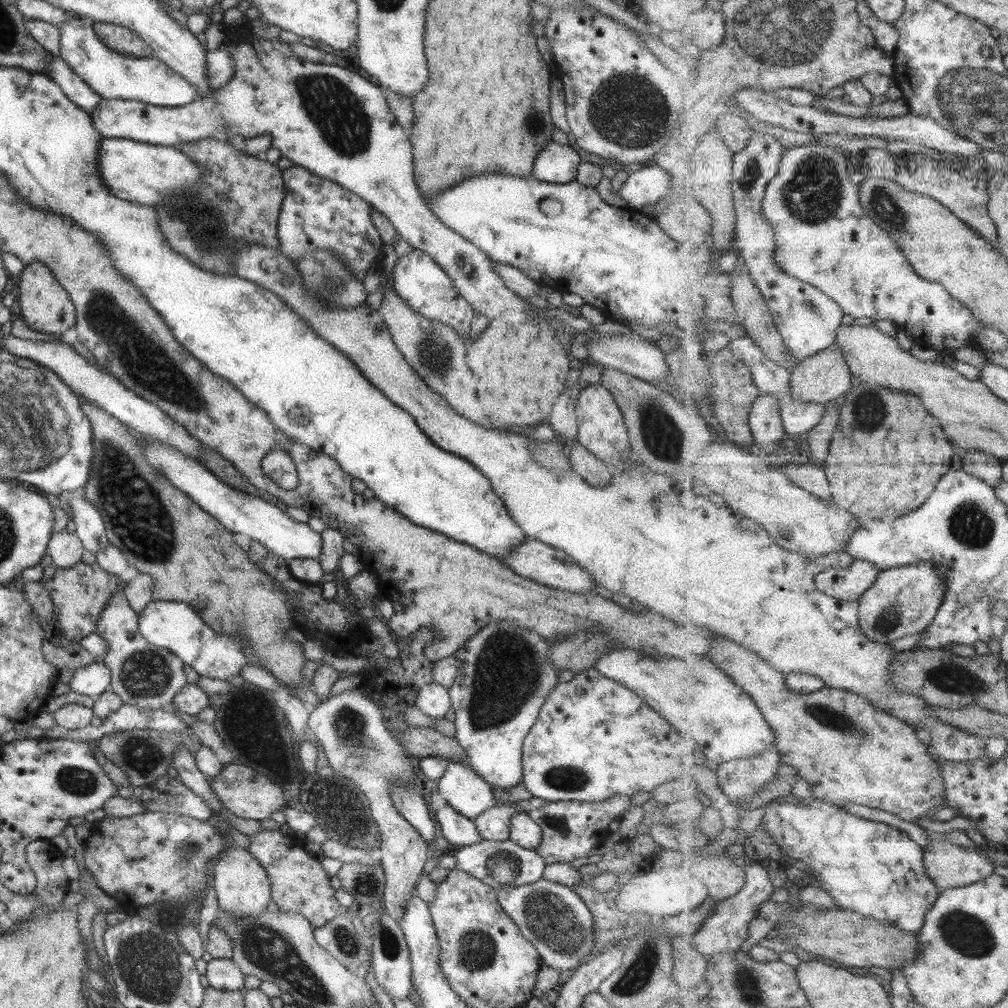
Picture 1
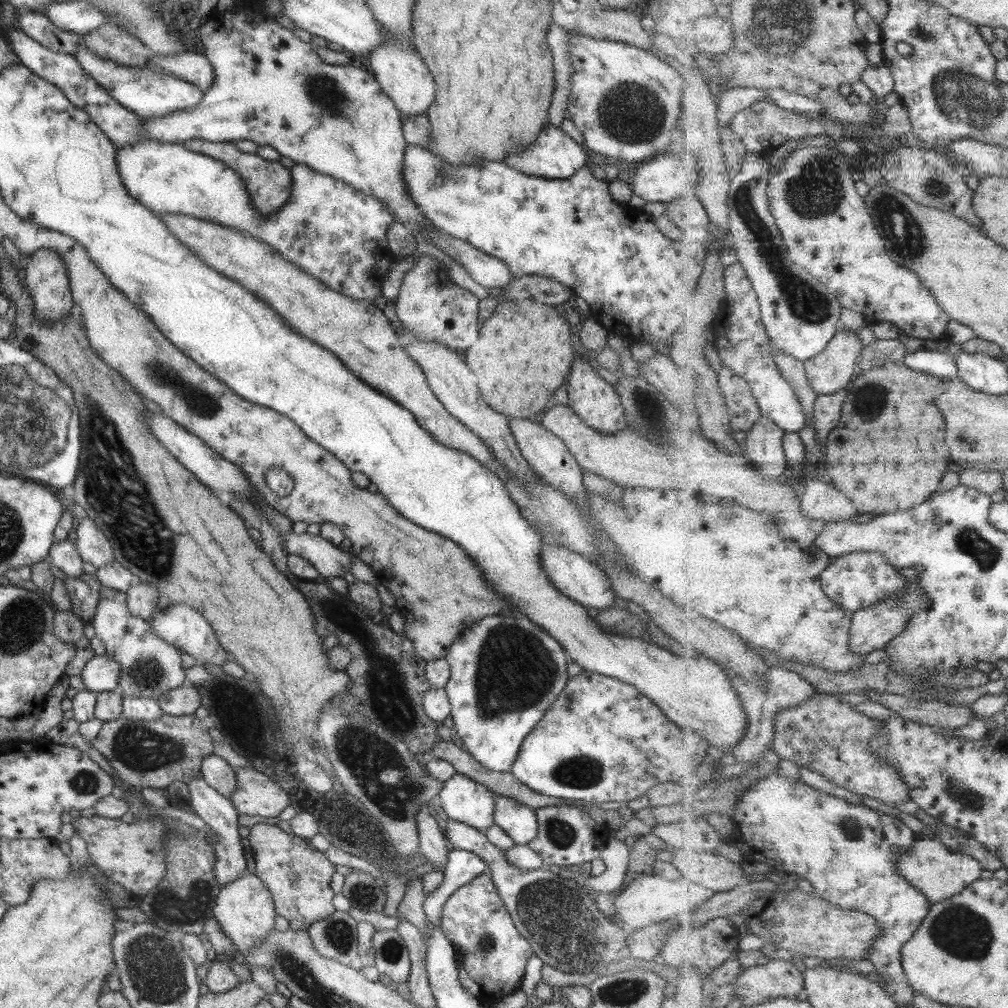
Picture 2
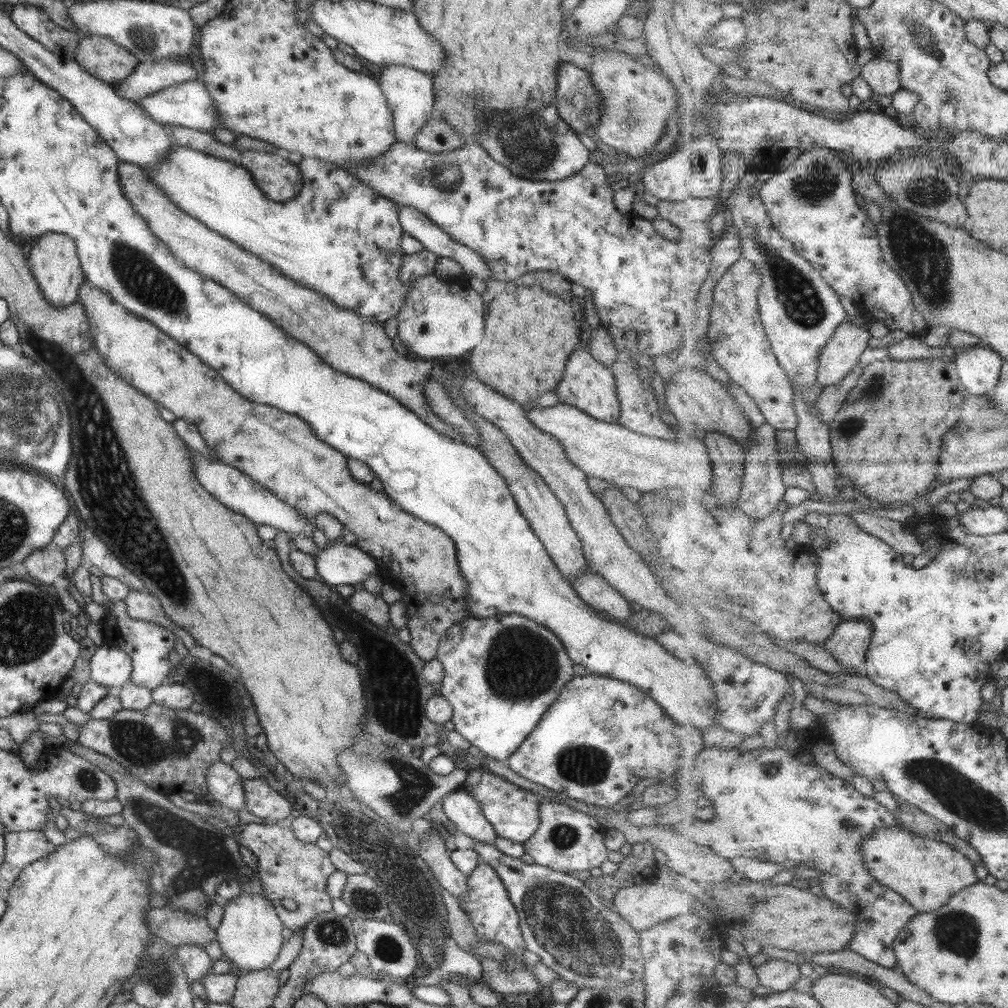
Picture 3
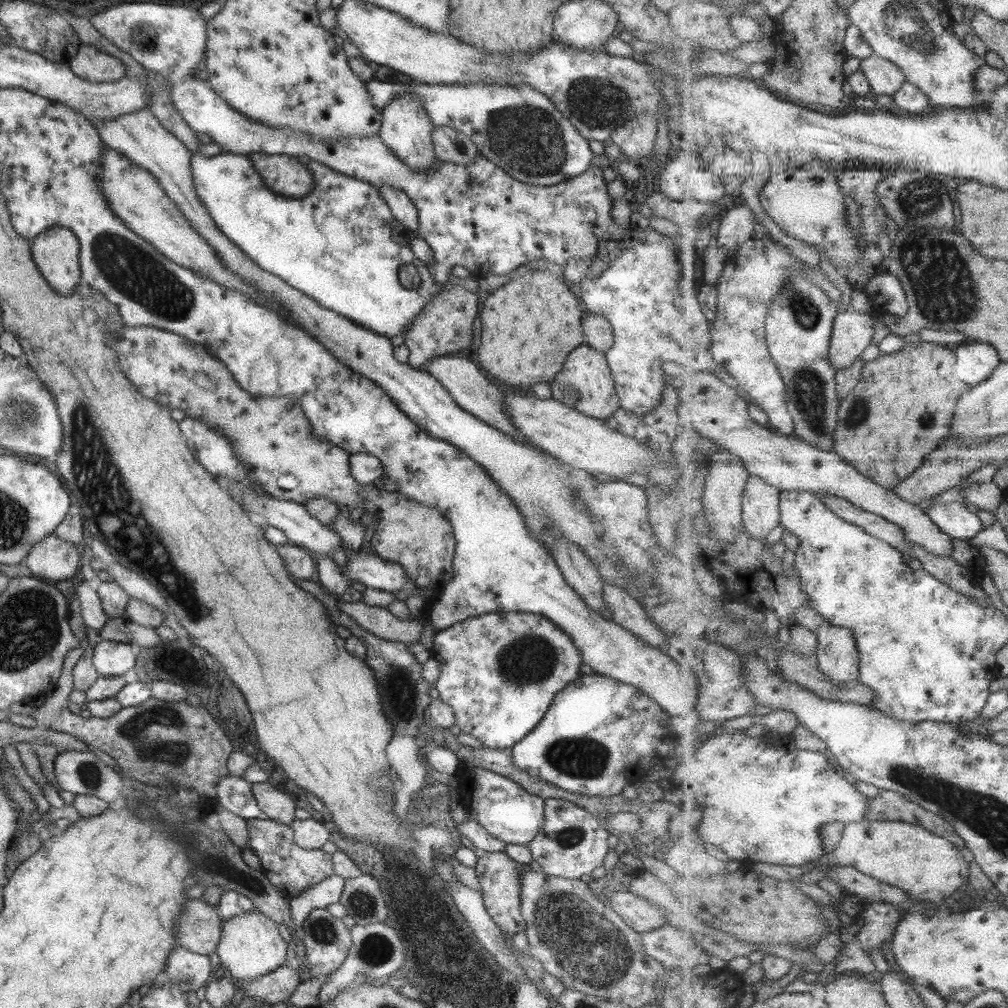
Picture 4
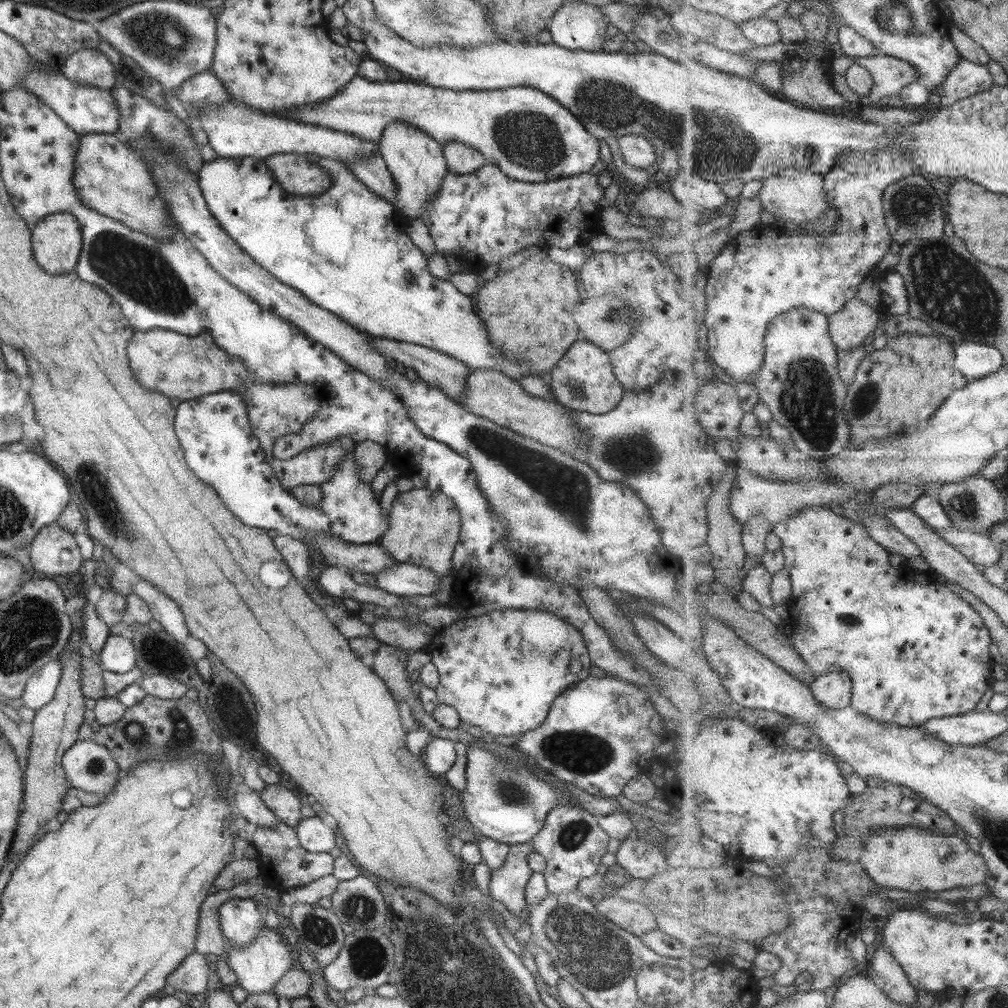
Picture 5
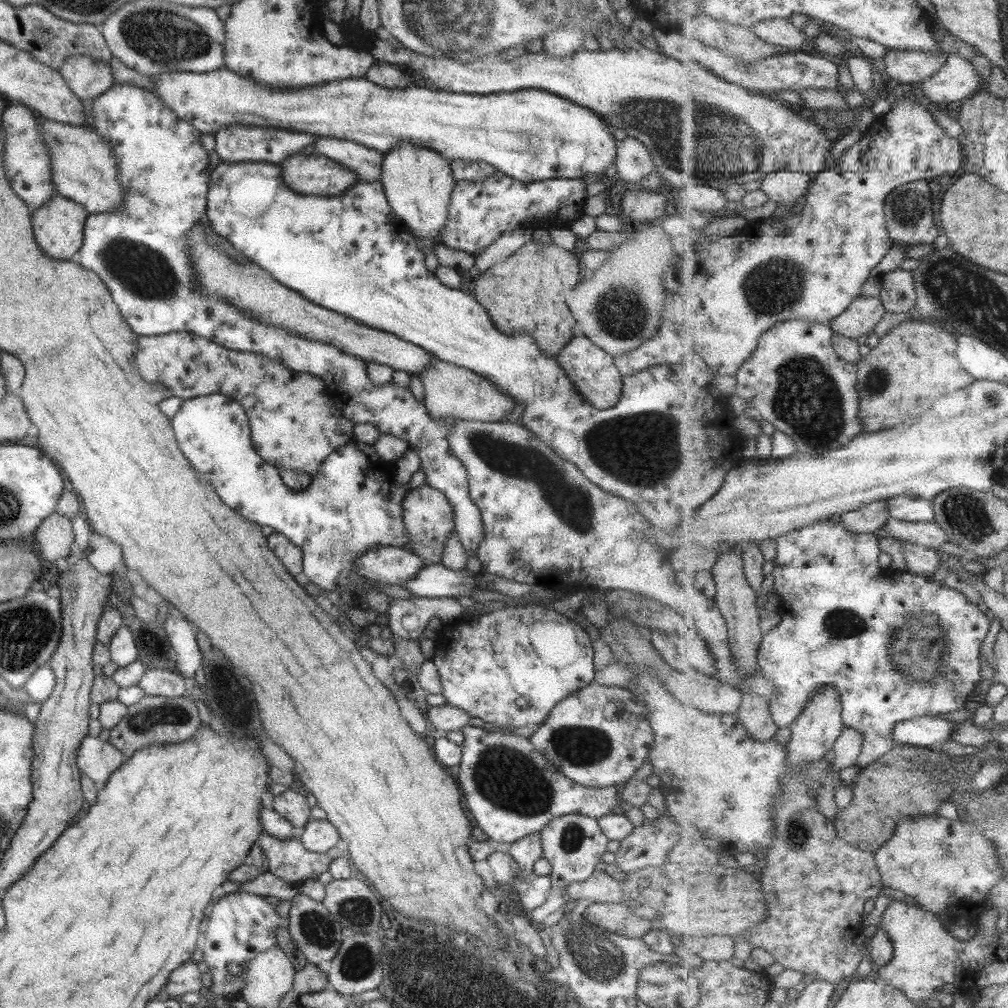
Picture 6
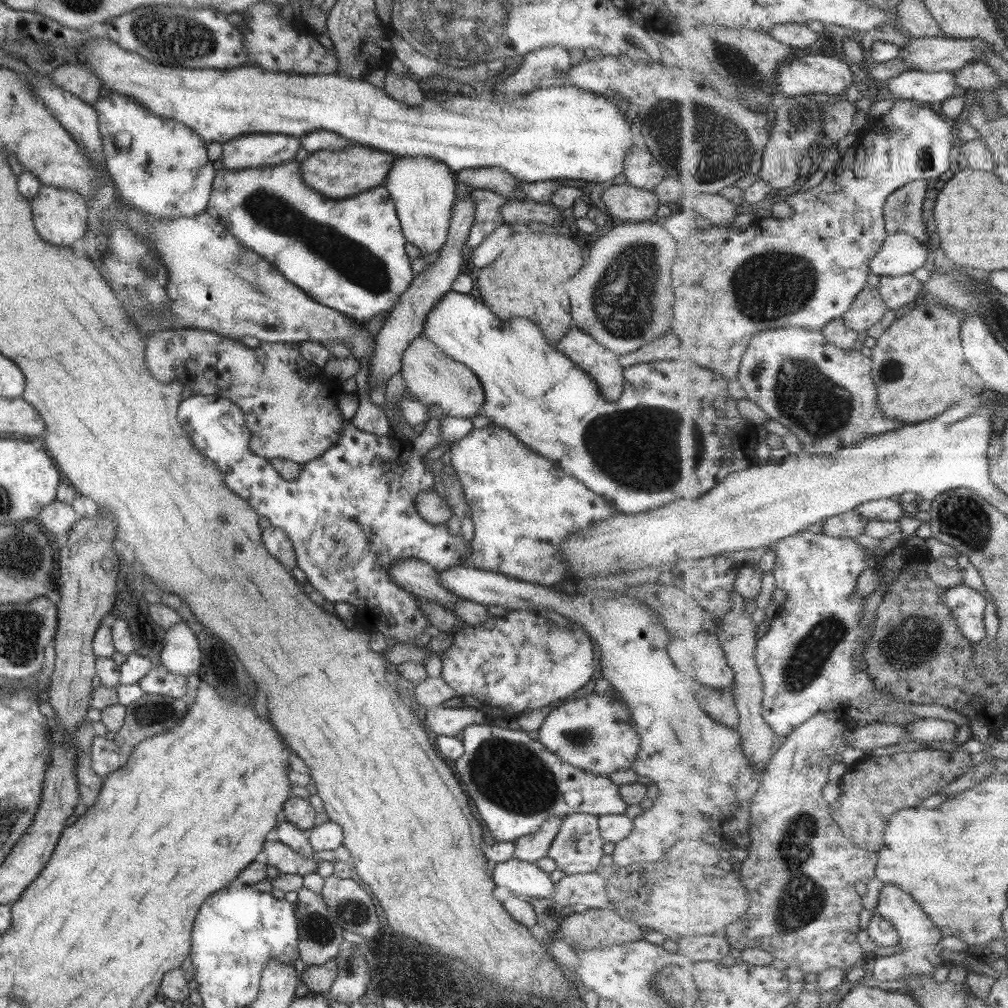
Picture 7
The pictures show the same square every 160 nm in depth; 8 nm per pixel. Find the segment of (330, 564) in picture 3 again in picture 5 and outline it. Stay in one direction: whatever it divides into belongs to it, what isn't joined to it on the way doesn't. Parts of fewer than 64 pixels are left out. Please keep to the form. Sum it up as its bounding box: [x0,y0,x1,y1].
[373,563,440,597]

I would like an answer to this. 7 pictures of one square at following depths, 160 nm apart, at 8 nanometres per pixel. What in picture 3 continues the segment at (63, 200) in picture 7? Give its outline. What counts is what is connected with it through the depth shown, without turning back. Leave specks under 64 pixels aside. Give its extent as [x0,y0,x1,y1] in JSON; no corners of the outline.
[27,233,84,307]

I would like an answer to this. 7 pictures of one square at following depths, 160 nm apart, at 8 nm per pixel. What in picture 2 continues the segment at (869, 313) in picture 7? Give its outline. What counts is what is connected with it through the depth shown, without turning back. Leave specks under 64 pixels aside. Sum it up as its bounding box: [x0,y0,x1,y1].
[804,330,866,396]

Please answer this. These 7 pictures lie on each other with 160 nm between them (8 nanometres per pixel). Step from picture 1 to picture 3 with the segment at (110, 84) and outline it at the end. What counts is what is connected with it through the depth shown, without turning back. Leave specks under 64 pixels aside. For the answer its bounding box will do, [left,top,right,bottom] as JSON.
[136,80,220,132]

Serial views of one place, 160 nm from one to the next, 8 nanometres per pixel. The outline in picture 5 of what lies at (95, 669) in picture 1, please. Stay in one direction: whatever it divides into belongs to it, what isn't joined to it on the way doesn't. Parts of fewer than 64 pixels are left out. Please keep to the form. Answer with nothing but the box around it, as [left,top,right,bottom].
[100,635,136,673]

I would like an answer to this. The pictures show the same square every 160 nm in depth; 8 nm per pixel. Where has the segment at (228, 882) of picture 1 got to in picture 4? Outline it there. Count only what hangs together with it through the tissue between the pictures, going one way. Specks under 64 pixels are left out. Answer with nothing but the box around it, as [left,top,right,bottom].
[214,909,289,986]

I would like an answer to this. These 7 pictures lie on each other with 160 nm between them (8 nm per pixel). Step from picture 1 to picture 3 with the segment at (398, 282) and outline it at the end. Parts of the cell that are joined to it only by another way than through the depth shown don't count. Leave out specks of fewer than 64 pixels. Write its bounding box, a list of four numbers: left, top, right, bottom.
[396,275,484,359]

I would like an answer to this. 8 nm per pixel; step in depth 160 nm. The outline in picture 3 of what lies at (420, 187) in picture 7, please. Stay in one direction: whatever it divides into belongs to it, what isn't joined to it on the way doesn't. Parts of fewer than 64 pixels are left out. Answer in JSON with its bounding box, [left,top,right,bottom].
[376,64,436,145]

